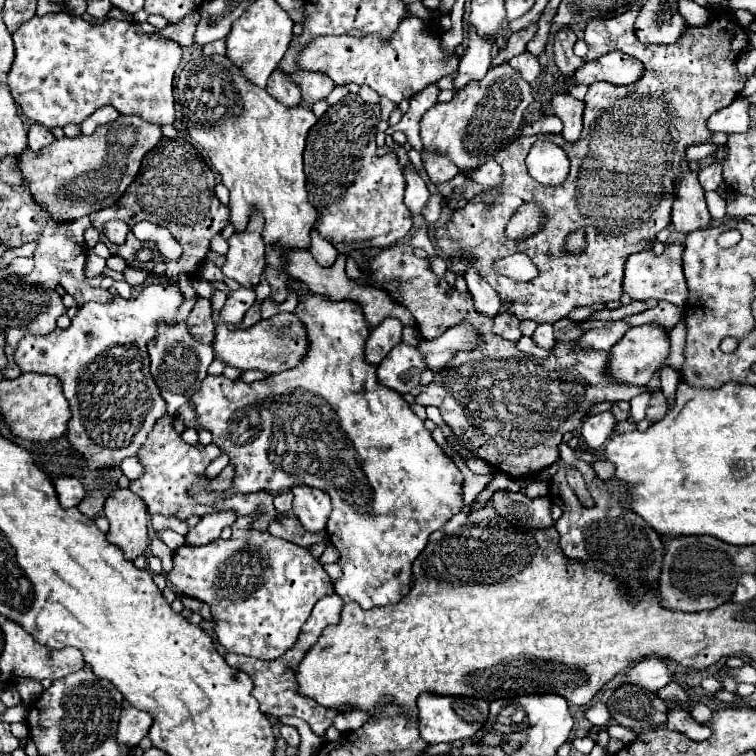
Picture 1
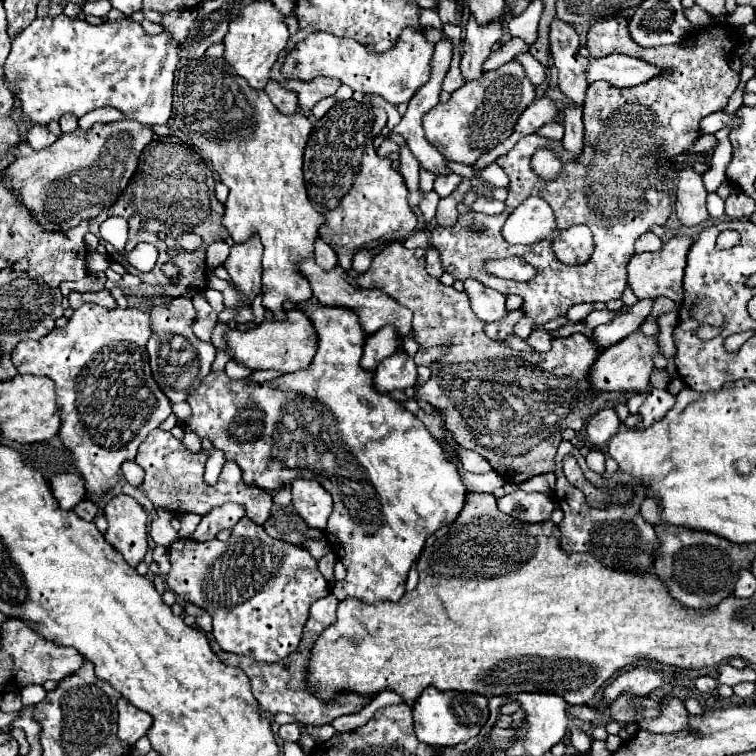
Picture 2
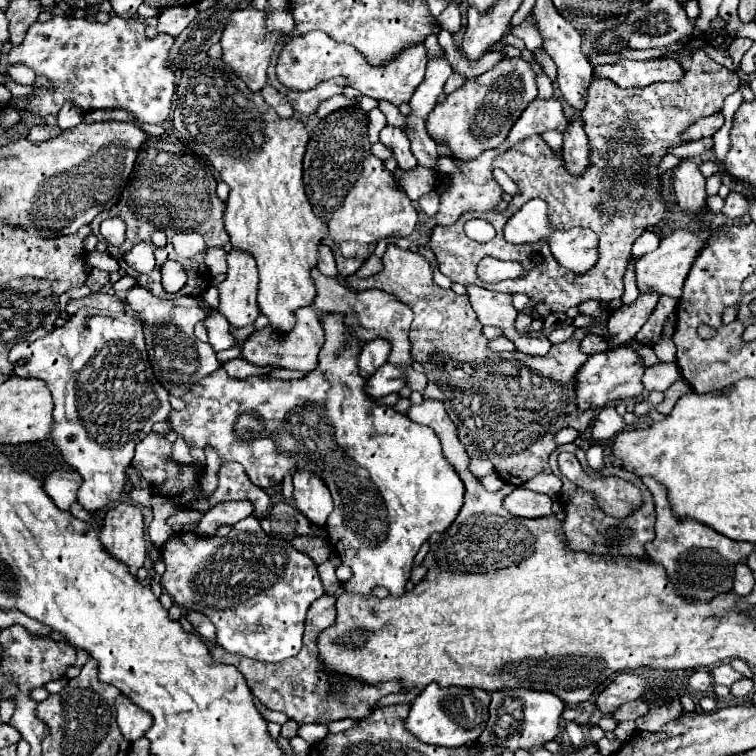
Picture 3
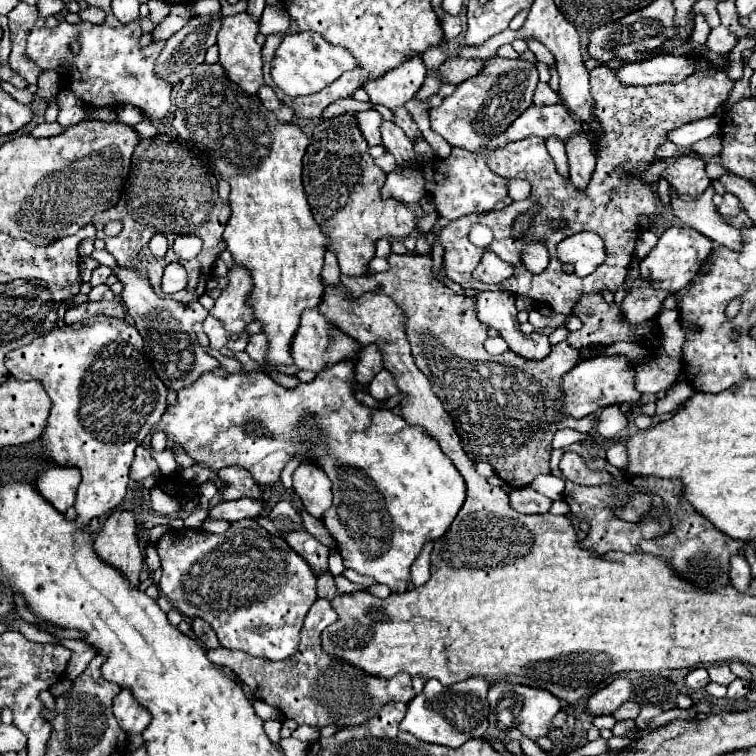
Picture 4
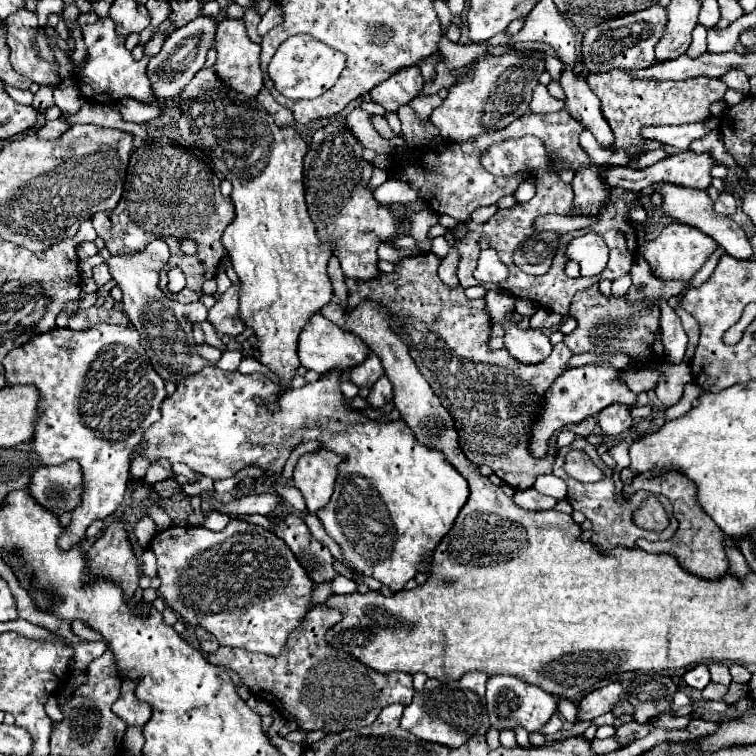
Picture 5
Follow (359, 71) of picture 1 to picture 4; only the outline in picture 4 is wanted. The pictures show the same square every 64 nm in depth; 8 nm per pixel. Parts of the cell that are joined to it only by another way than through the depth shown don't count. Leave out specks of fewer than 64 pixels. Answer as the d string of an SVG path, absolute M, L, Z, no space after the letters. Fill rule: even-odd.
M300 32L288 34L278 46L272 60L272 78L280 90L296 98L322 90L342 72L350 72L354 68L358 68L358 62L346 48L326 42L326 38L322 38L318 32ZM414 54L396 68L388 70L384 76L368 78L362 88L368 92L372 104L382 104L394 110L414 98L424 82L424 74L426 66L422 56Z

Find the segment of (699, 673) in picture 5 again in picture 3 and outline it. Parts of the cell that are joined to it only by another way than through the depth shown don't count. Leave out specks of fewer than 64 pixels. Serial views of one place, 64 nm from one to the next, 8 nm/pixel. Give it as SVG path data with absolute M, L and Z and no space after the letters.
M700 668L696 674L692 674L688 682L698 692L710 692L712 690L712 676L710 676L710 672L706 668Z

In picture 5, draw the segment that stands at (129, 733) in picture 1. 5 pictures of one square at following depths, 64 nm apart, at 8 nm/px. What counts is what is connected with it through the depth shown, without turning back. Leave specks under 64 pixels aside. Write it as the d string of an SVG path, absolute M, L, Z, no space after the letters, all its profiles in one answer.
M130 680L122 682L120 698L112 704L112 710L116 716L120 716L126 722L126 726L142 728L150 720L150 706L136 698L134 688L136 688L134 682Z

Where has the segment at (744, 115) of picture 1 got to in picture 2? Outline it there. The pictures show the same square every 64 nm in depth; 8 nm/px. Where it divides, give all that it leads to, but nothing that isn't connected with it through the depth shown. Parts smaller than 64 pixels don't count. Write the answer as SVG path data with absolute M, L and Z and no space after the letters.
M722 110L722 112L710 114L710 116L706 116L706 118L702 120L702 132L704 132L704 134L716 134L716 132L722 130L722 128L734 130L734 128L738 128L738 126L742 126L742 120L738 118L738 112L728 114L728 112Z

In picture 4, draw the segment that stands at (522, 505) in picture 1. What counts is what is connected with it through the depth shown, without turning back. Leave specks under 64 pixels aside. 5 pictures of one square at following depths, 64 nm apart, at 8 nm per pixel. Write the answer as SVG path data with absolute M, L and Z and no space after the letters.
M530 486L514 488L510 492L510 508L520 514L546 514L550 510L552 500L534 492Z

